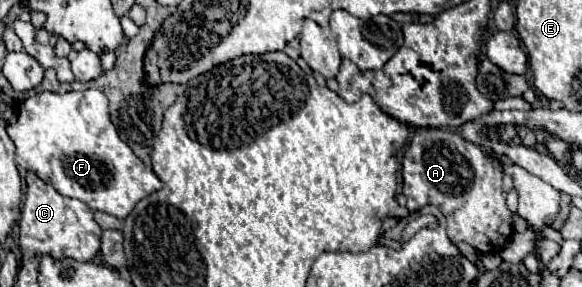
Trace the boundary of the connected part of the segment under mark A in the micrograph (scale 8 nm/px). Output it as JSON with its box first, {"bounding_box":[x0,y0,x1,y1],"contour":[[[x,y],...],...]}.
{"bounding_box":[402,129,512,253],"contour":[[[414,129],[404,153],[402,177],[410,213],[424,205],[440,207],[448,221],[452,243],[464,241],[480,253],[498,253],[512,235],[512,213],[502,193],[502,171],[478,145],[468,143],[460,133],[450,129]]]}

